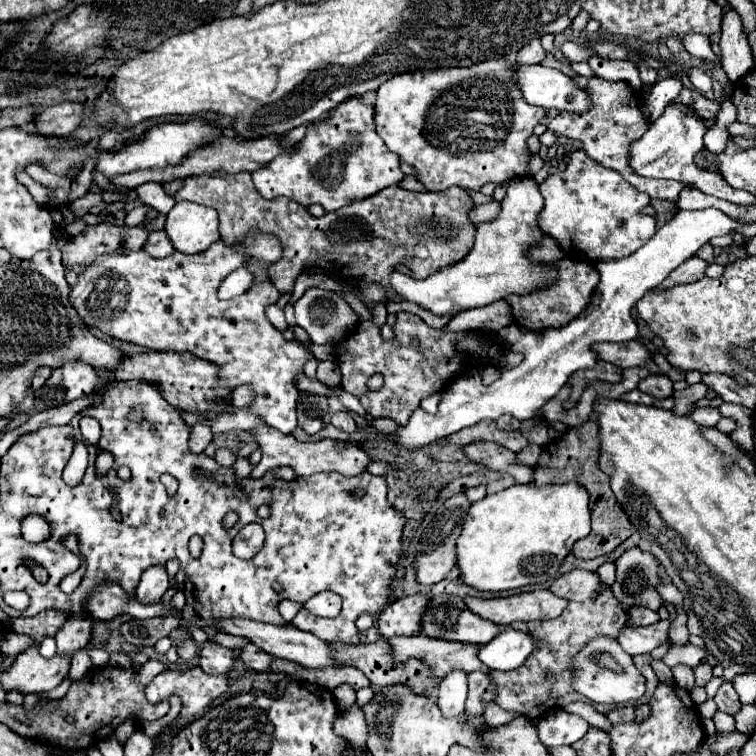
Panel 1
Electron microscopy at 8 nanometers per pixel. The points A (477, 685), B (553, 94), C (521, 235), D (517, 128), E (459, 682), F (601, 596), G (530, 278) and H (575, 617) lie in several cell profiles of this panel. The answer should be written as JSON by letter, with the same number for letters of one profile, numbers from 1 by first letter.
{"A":1,"B":2,"C":3,"D":4,"E":5,"F":6,"G":3,"H":6}

